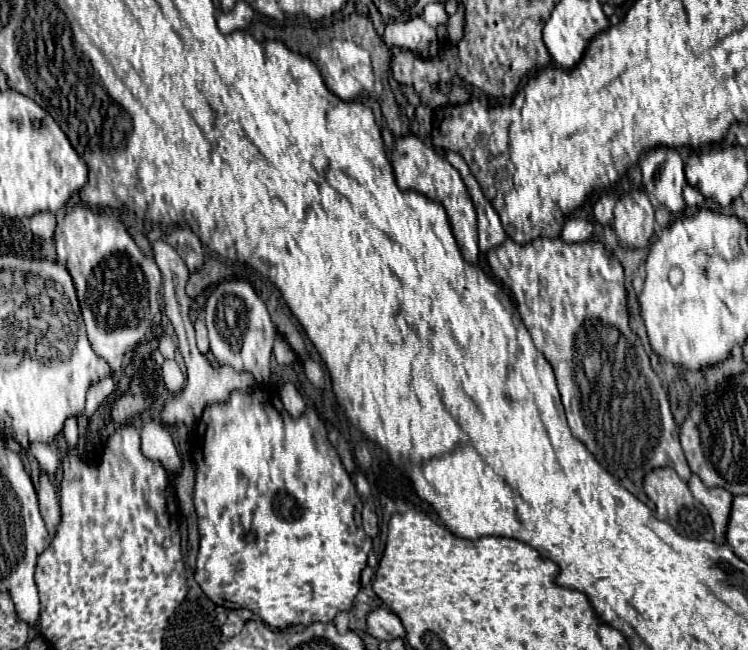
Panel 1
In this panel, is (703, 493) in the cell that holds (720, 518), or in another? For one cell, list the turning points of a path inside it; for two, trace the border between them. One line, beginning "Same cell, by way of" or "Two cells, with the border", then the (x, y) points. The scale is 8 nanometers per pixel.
Same cell, by way of (719, 504)

